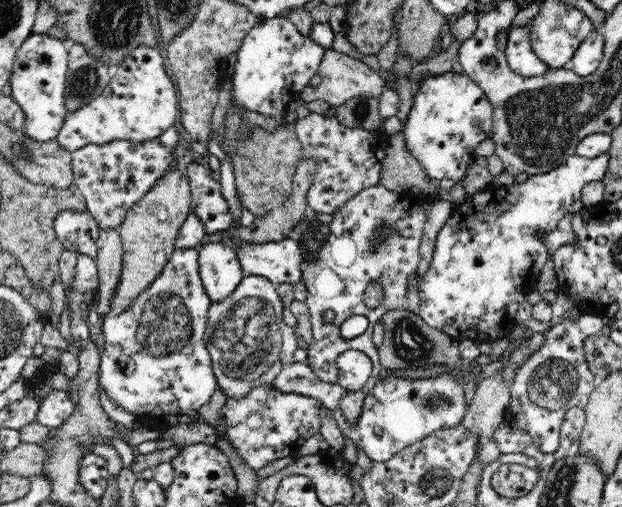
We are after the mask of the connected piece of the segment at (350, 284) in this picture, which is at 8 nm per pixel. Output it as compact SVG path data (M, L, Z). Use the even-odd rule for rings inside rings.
M382 185L370 186L356 194L344 208L334 212L335 219L330 225L330 237L320 250L319 258L303 272L301 281L306 284L308 299L305 304L310 312L312 344L307 348L306 363L316 377L327 384L339 385L340 374L337 358L348 350L358 350L370 358L373 364L370 379L364 388L350 391L340 400L339 408L350 423L356 422L365 396L380 381L381 364L378 347L374 344L372 333L376 323L382 320L388 311L406 310L404 300L407 297L410 276L419 266L419 247L427 221L427 208L434 202L431 197L408 190L391 191ZM372 281L382 282L387 292L385 306L374 311L365 307L363 290ZM327 310L334 312L332 322L326 322L323 316ZM352 316L364 316L369 326L364 334L351 340L337 338L338 329Z

